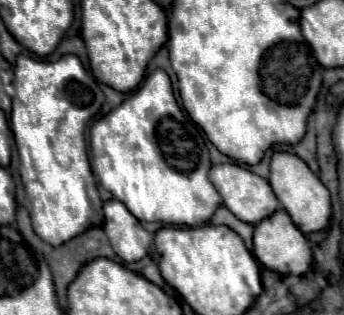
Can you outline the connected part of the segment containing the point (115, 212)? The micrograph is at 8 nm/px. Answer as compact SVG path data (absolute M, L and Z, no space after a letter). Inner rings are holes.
M116 199L104 203L104 217L104 231L114 253L124 261L140 261L148 253L154 235L148 233L138 219L130 215L126 205Z

